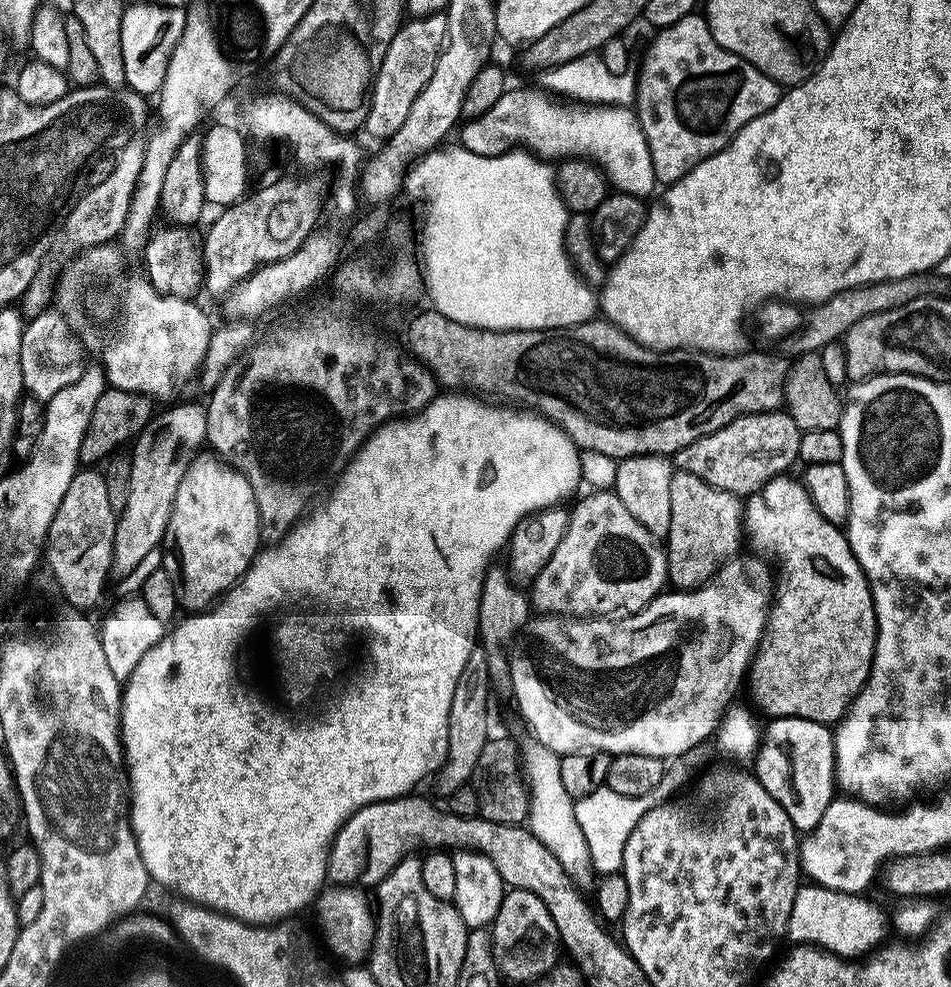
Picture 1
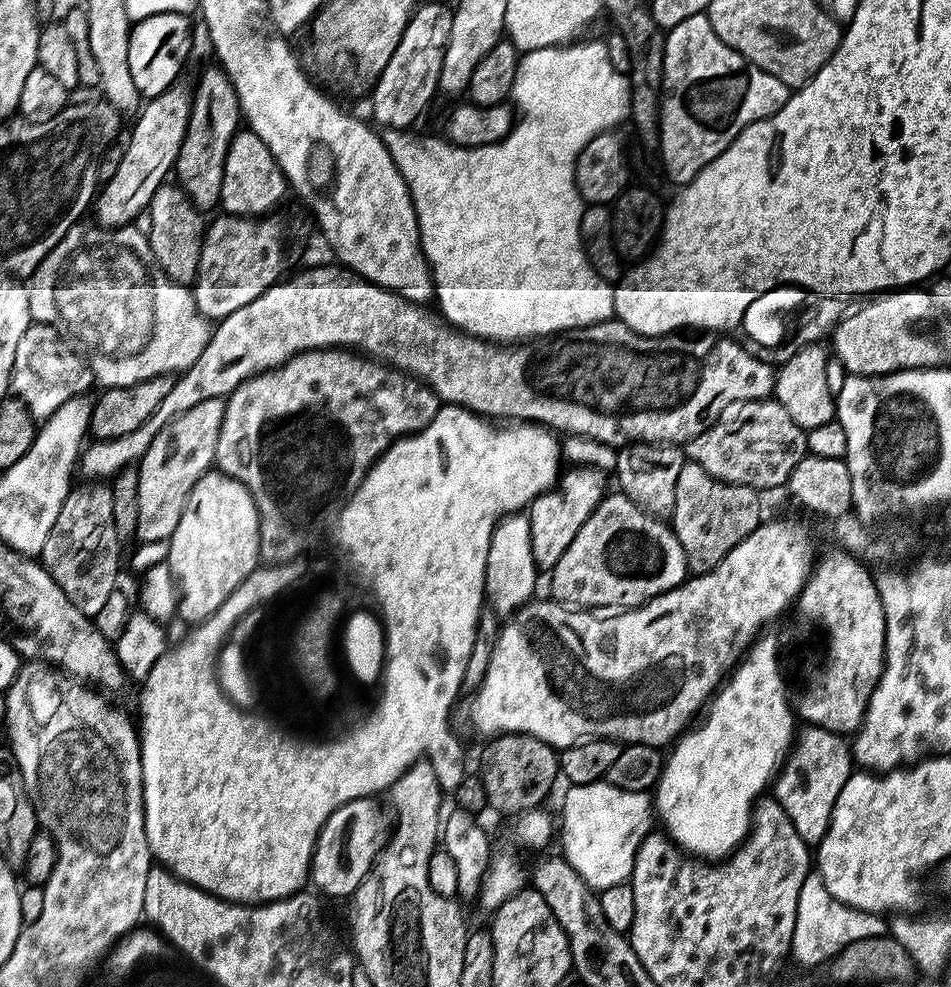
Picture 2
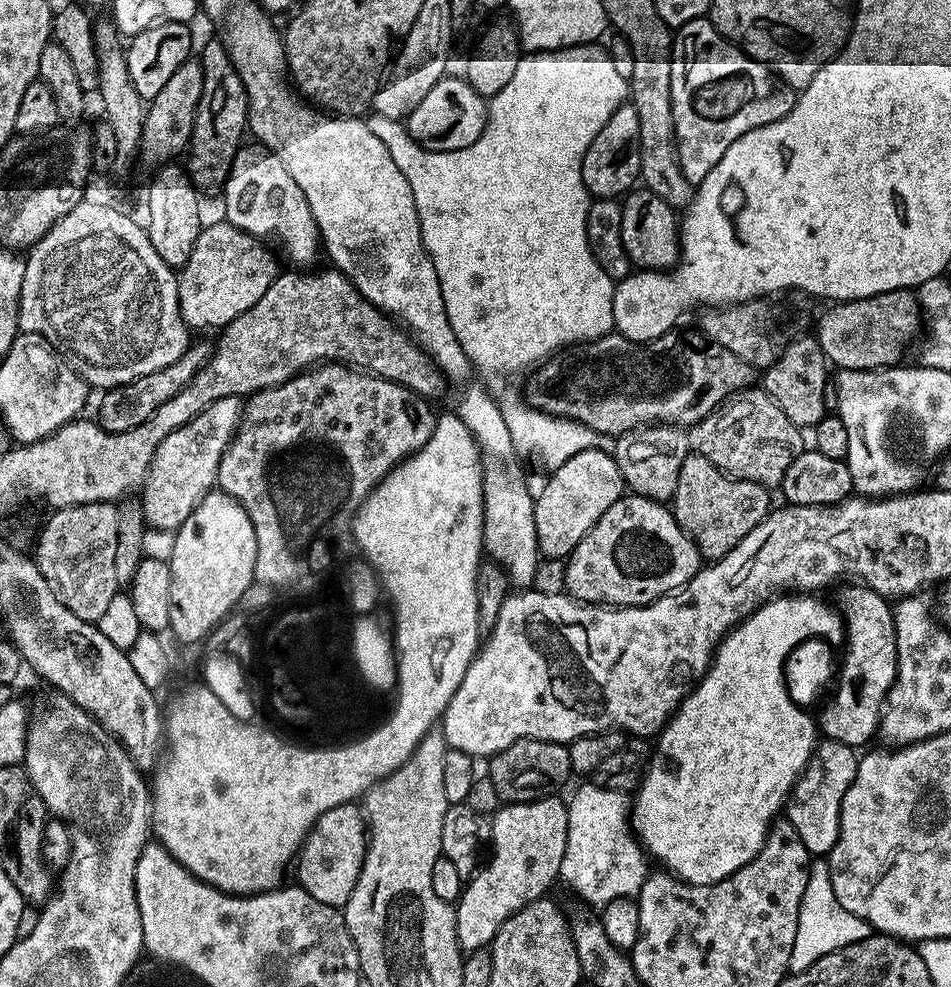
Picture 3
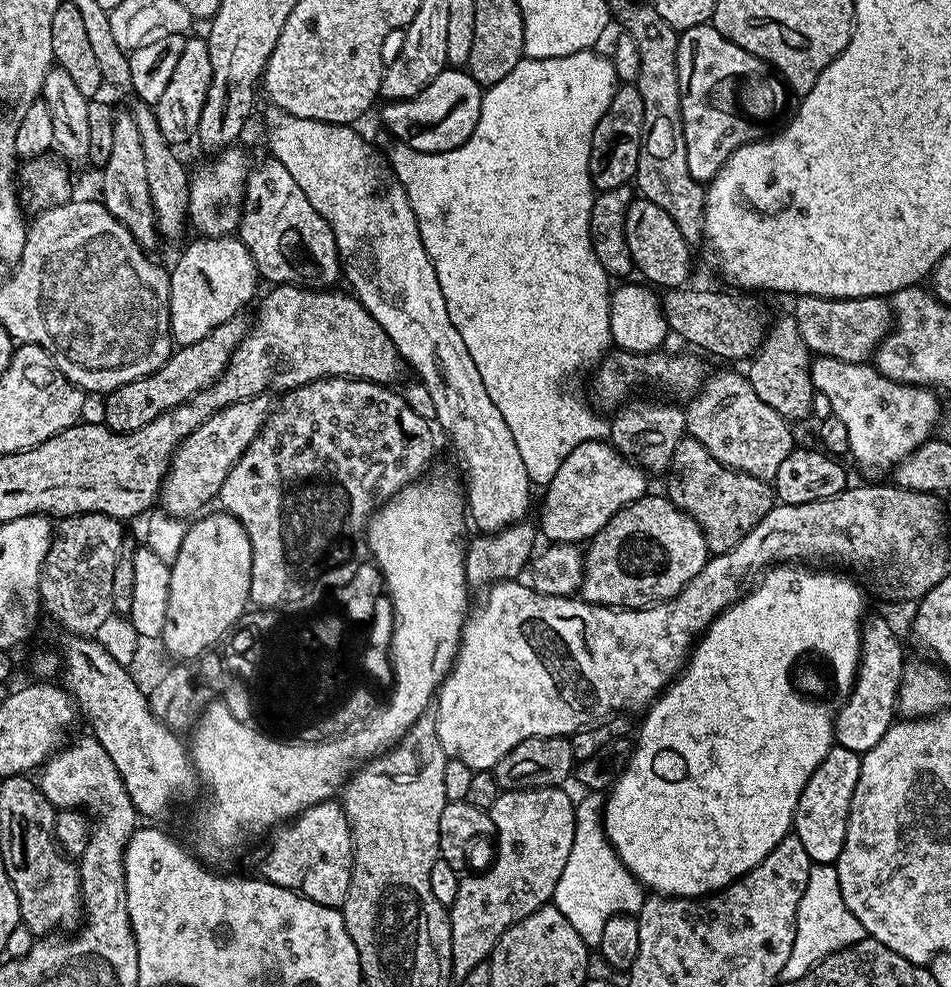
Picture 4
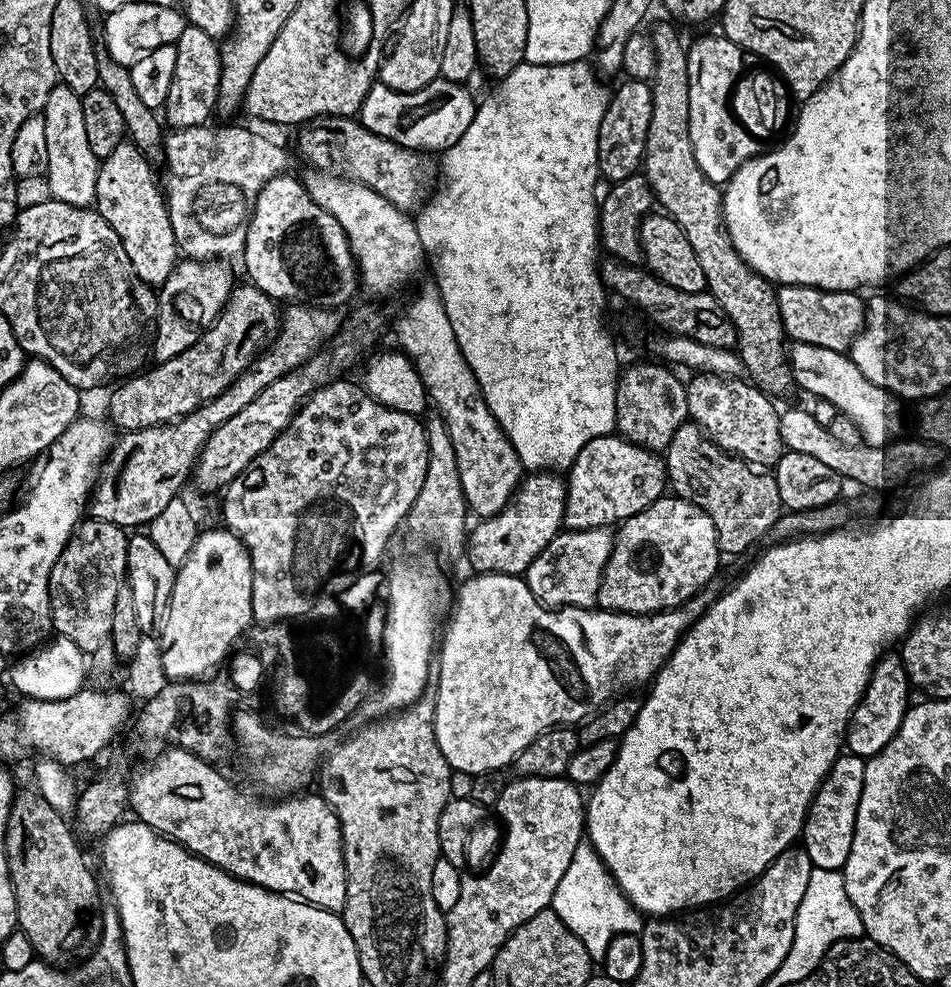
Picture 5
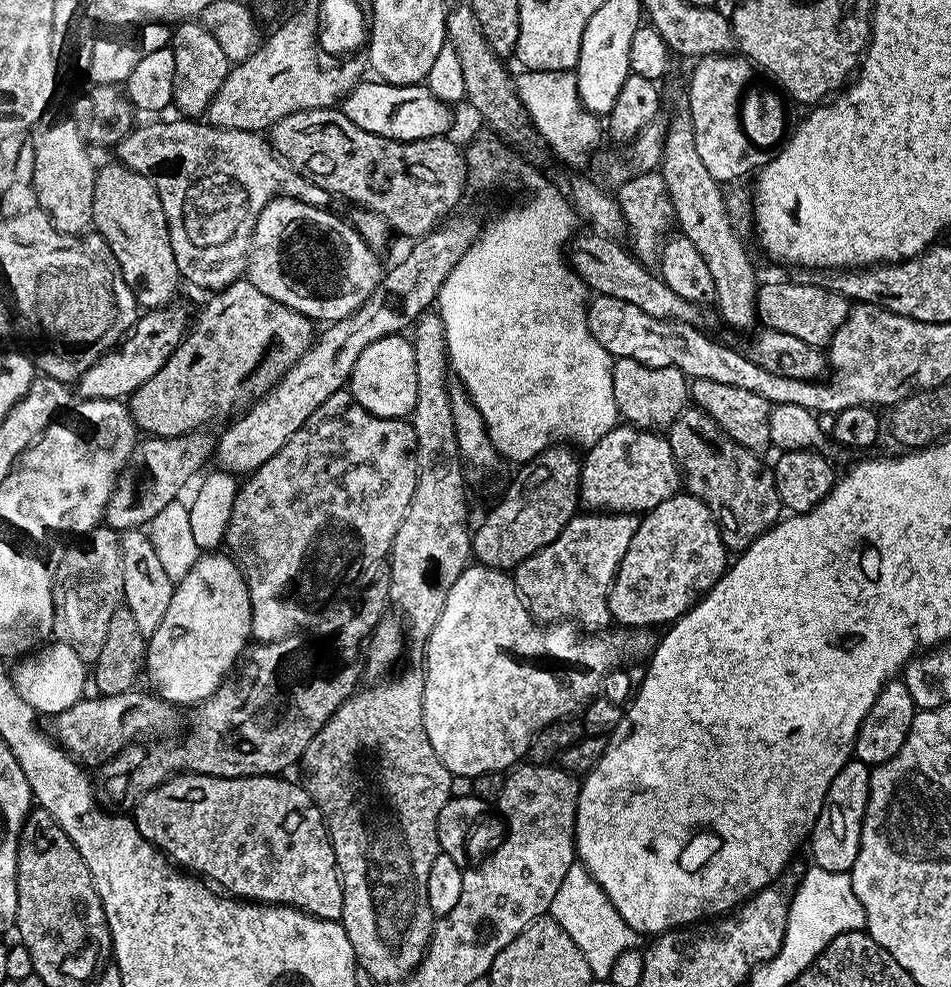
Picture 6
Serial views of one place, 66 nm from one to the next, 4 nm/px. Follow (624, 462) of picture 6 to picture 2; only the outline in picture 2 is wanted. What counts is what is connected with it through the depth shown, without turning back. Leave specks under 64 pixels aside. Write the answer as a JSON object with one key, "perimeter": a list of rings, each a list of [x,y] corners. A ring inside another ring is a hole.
{"perimeter":[[[576,466],[571,470],[573,472],[565,471],[559,477],[558,486],[536,497],[526,512],[530,522],[532,557],[537,569],[540,570],[551,570],[556,565],[558,558],[562,558],[566,546],[574,542],[574,534],[578,534],[582,522],[586,522],[592,509],[598,507],[606,495],[605,477],[597,469]]]}

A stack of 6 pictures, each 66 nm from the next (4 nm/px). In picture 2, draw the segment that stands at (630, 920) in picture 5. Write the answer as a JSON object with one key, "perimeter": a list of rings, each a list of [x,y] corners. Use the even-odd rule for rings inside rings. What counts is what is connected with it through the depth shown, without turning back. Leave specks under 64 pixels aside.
{"perimeter":[[[607,780],[571,785],[567,790],[562,810],[564,830],[568,834],[567,861],[593,890],[625,883],[632,875],[632,863],[636,857],[636,832],[642,836],[651,827],[651,795],[624,791]]]}

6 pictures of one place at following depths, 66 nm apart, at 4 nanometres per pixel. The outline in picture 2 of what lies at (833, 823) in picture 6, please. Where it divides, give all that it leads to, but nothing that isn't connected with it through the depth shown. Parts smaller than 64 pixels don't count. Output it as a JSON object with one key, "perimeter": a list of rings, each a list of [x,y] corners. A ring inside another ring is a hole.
{"perimeter":[[[811,726],[803,730],[805,732],[800,737],[795,737],[796,749],[789,754],[784,769],[780,768],[775,777],[774,798],[780,803],[782,810],[786,810],[790,822],[794,822],[794,830],[798,830],[804,843],[815,846],[829,835],[830,825],[837,811],[836,799],[842,786],[848,782],[854,760],[851,755],[846,754],[845,745],[844,748],[840,745],[841,737],[837,733]]]}

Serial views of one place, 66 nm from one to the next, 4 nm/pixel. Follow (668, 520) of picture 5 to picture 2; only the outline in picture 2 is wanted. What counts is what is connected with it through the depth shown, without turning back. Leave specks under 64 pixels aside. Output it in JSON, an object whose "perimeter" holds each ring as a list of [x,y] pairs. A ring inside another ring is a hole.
{"perimeter":[[[616,490],[605,495],[582,522],[574,542],[550,570],[551,599],[576,610],[627,610],[647,604],[687,579],[688,564],[671,527],[643,512],[629,496]]]}

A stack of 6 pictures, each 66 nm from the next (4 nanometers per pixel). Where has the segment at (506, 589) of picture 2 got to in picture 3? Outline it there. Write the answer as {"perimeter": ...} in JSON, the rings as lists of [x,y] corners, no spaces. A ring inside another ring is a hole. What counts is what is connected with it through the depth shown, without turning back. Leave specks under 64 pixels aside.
{"perimeter":[[[483,383],[472,384],[460,396],[454,408],[454,414],[468,427],[470,434],[476,439],[482,457],[482,471],[484,474],[484,552],[495,563],[499,564],[508,574],[513,585],[528,586],[536,576],[536,560],[538,549],[536,546],[536,531],[534,530],[534,496],[528,493],[528,484],[524,481],[524,472],[520,469],[521,461],[514,442],[510,438],[510,430],[506,426],[506,418],[502,418],[502,410],[495,399],[492,400],[489,389]]]}

